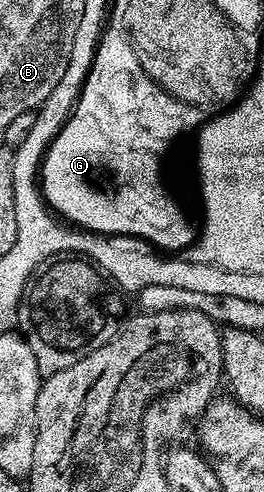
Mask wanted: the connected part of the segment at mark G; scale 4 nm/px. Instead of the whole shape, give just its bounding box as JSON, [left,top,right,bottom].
[39,26,197,248]

